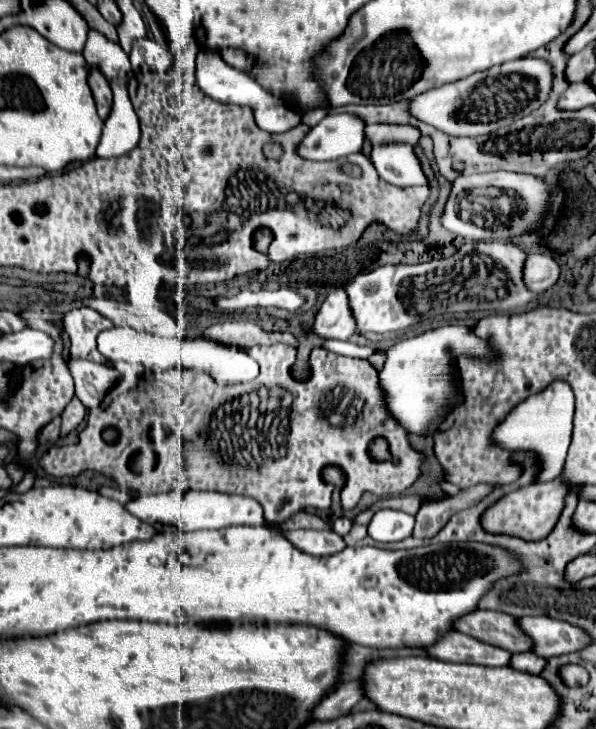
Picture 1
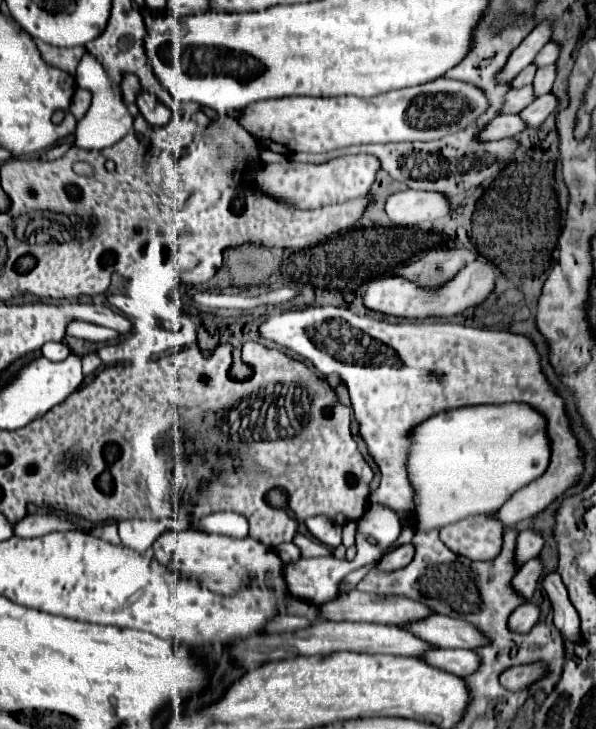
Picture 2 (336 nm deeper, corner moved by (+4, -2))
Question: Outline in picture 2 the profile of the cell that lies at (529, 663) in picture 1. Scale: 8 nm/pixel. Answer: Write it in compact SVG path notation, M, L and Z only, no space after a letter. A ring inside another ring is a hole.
M436 649L436 651L428 651L422 659L434 667L440 667L460 677L468 677L476 673L482 663L478 653L466 649Z

